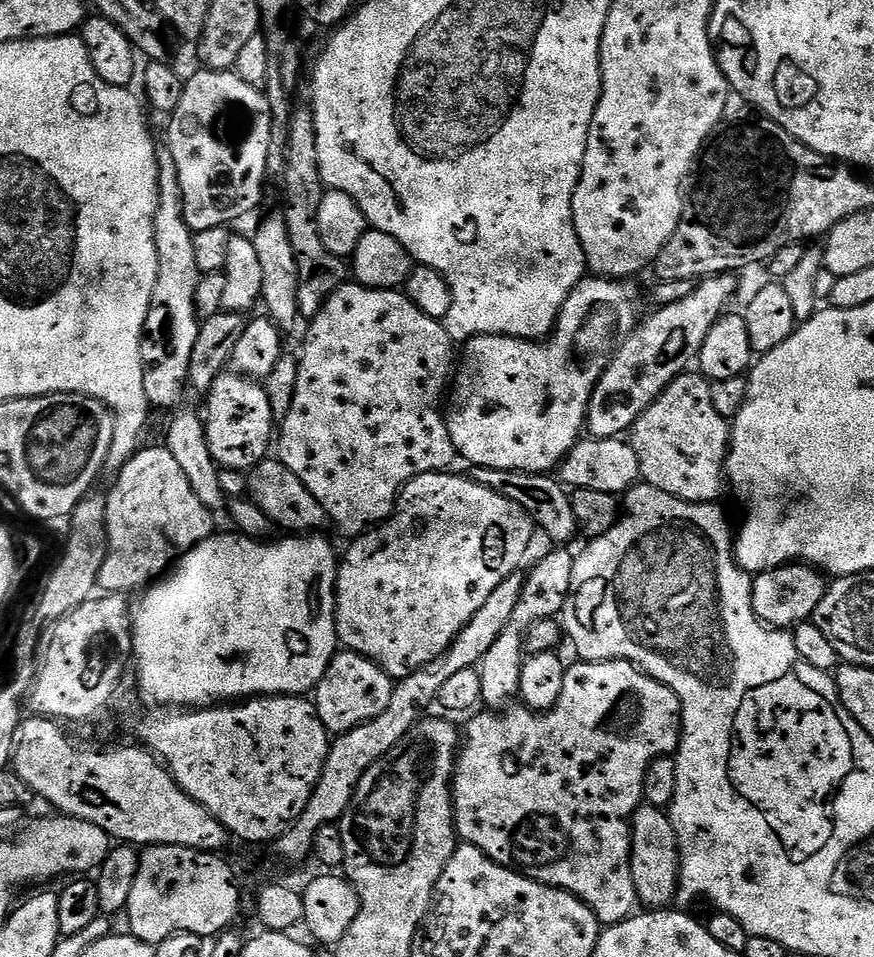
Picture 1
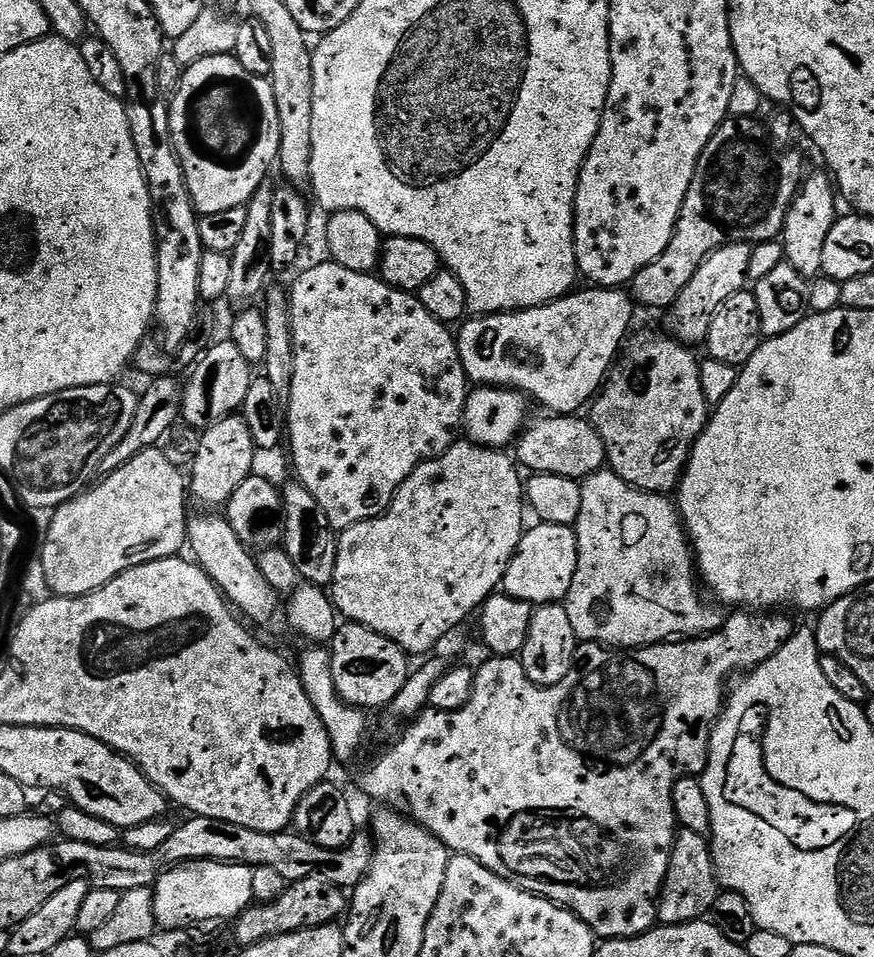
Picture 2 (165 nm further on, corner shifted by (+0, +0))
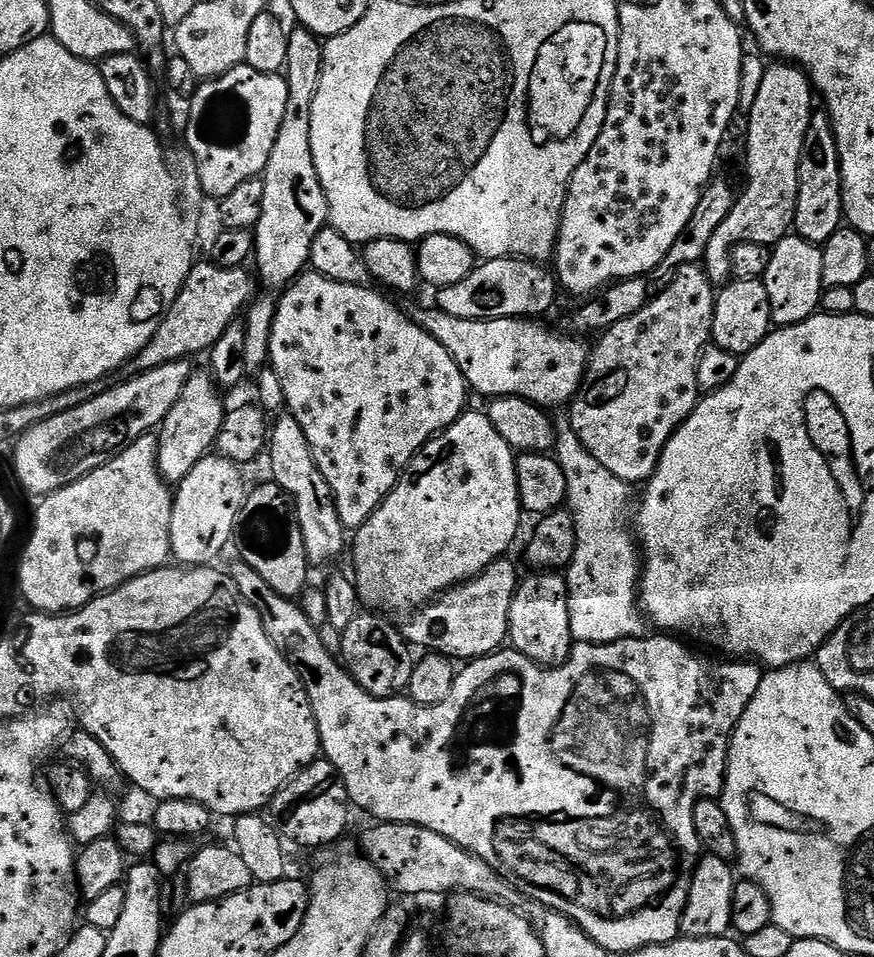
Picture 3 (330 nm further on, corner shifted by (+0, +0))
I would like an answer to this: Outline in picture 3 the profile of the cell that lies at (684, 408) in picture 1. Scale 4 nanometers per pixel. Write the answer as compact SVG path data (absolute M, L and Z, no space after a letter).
M700 264L682 266L661 288L664 289L661 292L659 289L649 299L645 308L638 310L638 314L630 314L630 318L622 318L622 322L618 322L618 326L608 329L597 339L600 341L597 342L596 348L594 344L591 349L588 357L588 369L584 372L584 382L581 384L579 392L570 401L570 409L572 408L570 423L572 429L576 431L576 437L582 442L582 446L586 446L586 450L590 454L594 454L594 458L598 458L598 462L602 462L602 466L606 466L606 470L610 470L610 474L614 474L620 480L625 480L629 486L643 485L652 477L666 442L670 442L672 435L684 425L686 418L690 418L690 414L695 410L696 405L700 403L702 394L698 390L698 358L702 354L704 347L712 339L712 323L714 322L717 289L712 281L709 280L708 273L704 271L703 267Z

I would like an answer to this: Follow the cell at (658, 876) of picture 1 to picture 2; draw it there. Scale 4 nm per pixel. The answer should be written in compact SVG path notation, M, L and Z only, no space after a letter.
M680 830L676 834L676 844L672 848L672 857L660 898L656 906L656 918L661 925L693 924L695 920L705 919L711 913L716 897L722 889L716 875L716 867L712 861L712 845L708 836L694 834L694 830Z

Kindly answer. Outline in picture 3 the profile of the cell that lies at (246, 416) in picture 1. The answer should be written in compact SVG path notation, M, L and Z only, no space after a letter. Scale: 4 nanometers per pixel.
M209 454L204 456L182 478L180 484L175 485L174 495L172 497L172 513L170 514L170 553L171 559L180 566L208 566L224 552L224 547L233 543L232 531L238 518L238 510L242 510L242 502L246 495L244 488L244 476L241 465L234 461L226 459L219 454Z

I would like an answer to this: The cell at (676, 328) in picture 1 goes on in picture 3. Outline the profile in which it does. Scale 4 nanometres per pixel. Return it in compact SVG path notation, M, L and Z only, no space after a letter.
M772 62L764 72L760 85L756 88L756 97L748 108L748 153L744 160L748 163L748 185L744 193L735 197L732 209L727 218L714 230L710 242L706 246L706 254L702 261L702 267L708 273L713 285L723 286L732 280L732 267L730 266L730 254L732 248L742 242L754 242L775 246L783 236L793 231L796 223L796 207L798 206L798 166L802 154L802 142L806 138L806 130L810 130L810 118L814 111L814 89L808 75L802 68L797 68L791 62Z

